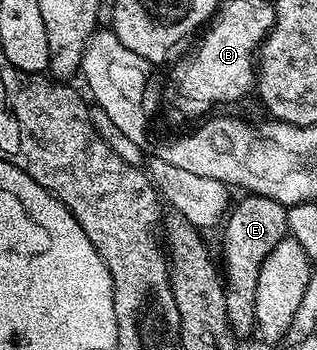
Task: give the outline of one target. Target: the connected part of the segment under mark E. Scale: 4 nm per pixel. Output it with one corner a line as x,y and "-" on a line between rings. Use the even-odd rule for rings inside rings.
246,194
232,204
227,218
224,220
225,244
221,251
225,254
223,259
223,286
225,288
225,301
227,303
227,317
233,324
233,330
252,332
256,321
256,286
259,280
259,271
267,255
275,245
289,235
287,225
287,208
279,201
263,195

